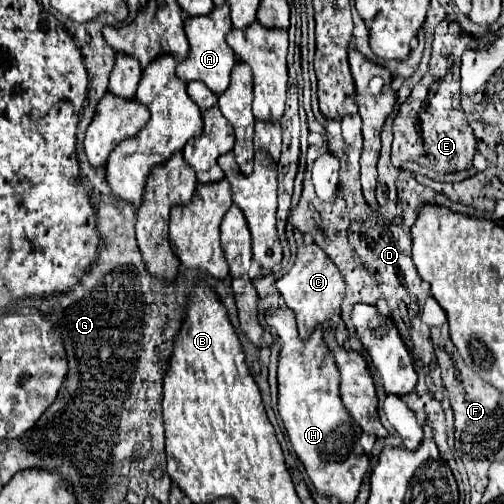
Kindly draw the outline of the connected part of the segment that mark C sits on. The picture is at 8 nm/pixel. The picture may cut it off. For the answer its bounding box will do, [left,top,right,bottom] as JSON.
[277,244,349,344]

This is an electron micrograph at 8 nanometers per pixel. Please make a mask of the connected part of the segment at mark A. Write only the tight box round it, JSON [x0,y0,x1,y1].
[177,4,237,94]

